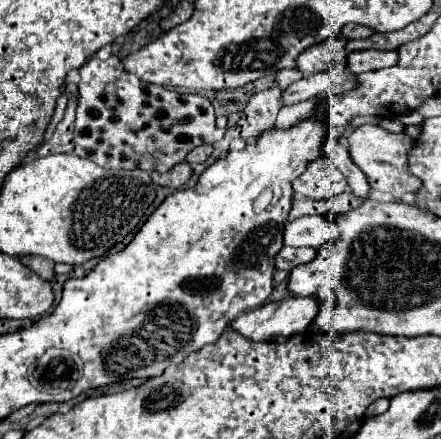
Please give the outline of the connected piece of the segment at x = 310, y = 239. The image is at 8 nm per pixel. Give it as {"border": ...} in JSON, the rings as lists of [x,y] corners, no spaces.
{"border":[[[303,216],[285,226],[285,244],[287,246],[309,246],[321,248],[327,242],[333,242],[341,236],[337,224],[321,216]]]}

